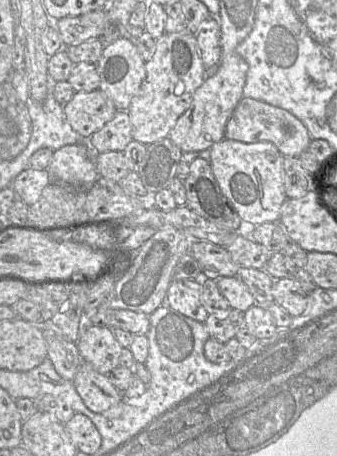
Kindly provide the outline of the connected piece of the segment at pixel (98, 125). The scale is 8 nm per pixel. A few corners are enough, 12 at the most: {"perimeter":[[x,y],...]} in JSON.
{"perimeter":[[100,89],[76,92],[63,105],[81,138],[102,129],[117,112]]}

